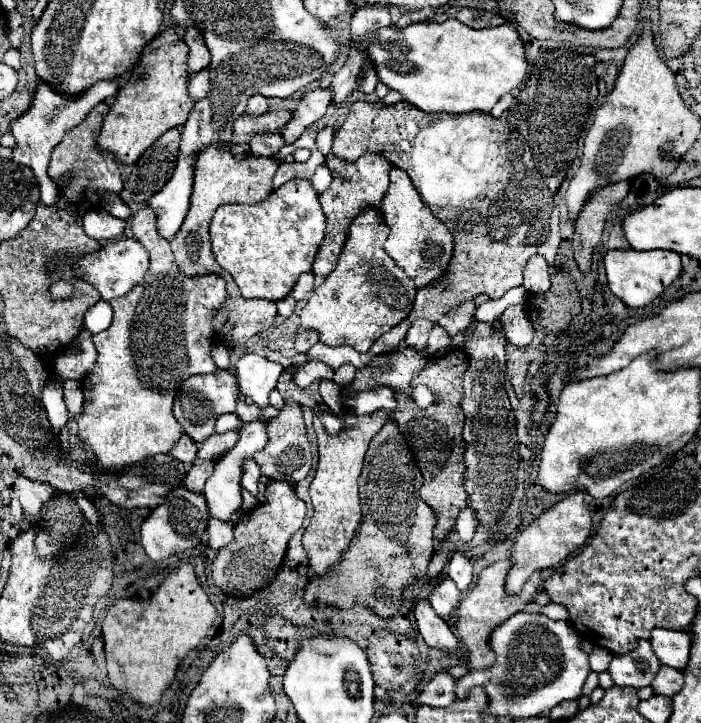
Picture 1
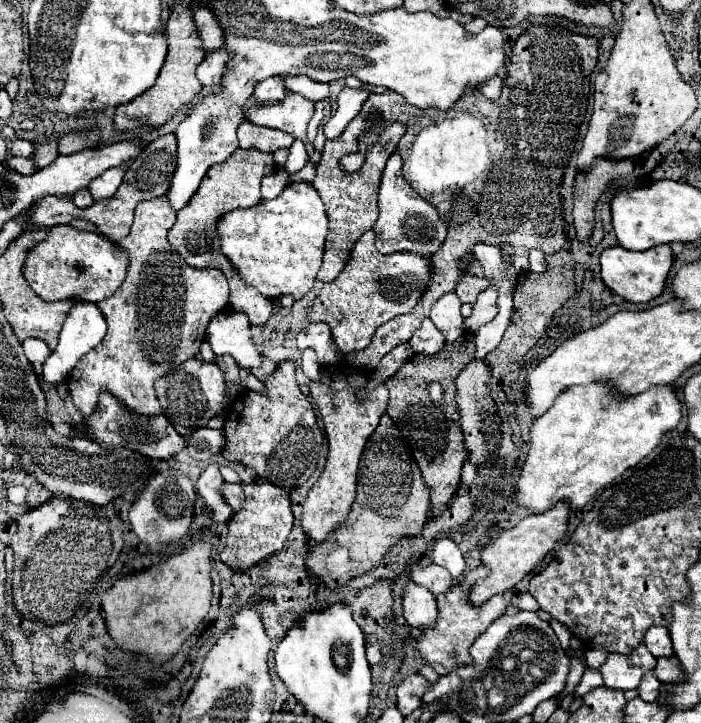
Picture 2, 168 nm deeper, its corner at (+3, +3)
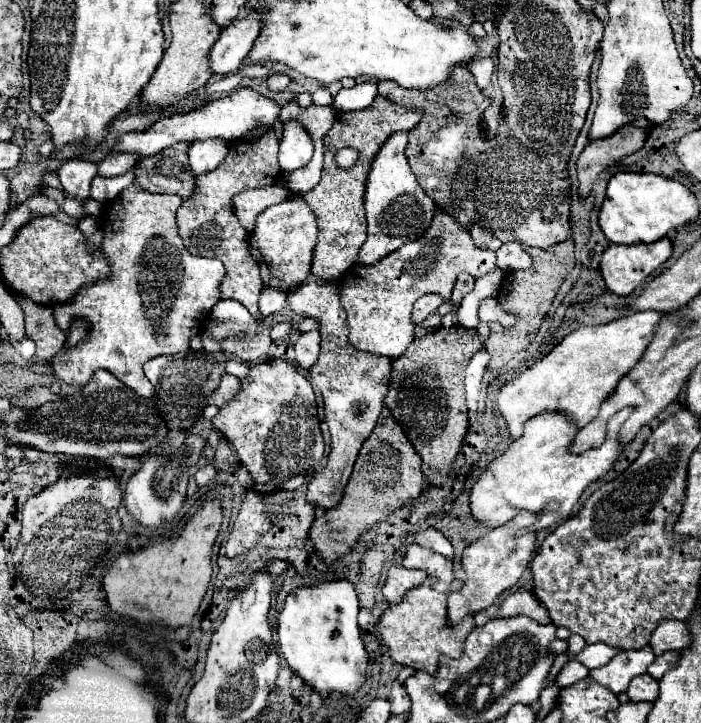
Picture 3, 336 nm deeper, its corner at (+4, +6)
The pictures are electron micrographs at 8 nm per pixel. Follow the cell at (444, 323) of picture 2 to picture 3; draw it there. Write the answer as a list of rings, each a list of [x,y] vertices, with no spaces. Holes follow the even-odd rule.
[[[436,210],[434,216],[436,220],[432,220],[432,226],[422,238],[404,244],[396,252],[378,260],[376,264],[358,264],[350,268],[338,280],[340,302],[346,310],[346,322],[350,330],[348,342],[356,350],[388,358],[402,356],[402,352],[406,352],[408,344],[412,342],[414,324],[410,320],[410,314],[412,304],[420,296],[436,292],[444,298],[444,302],[448,302],[460,272],[469,272],[476,279],[498,268],[496,252],[476,248],[470,238],[470,232],[462,228],[452,216],[444,214],[442,210]]]

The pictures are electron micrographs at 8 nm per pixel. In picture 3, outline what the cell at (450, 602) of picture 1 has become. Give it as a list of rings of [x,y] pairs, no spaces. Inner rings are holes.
[[[412,544],[404,556],[404,568],[416,568],[416,570],[424,570],[428,576],[434,576],[438,580],[442,580],[444,584],[450,584],[454,580],[454,568],[452,562],[446,560],[444,556],[422,548],[418,544]]]

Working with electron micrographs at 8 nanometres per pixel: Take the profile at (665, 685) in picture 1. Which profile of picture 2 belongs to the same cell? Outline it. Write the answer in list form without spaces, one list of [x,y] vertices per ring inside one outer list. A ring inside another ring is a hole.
[[[647,671],[643,675],[637,691],[639,691],[639,697],[643,701],[655,701],[659,697],[659,693],[661,693],[661,687],[663,687],[663,683],[655,677],[655,673],[653,671]]]

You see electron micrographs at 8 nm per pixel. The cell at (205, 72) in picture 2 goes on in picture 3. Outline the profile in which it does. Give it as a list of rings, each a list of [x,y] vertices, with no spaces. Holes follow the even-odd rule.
[[[246,4],[246,12],[222,30],[220,38],[210,50],[210,70],[214,76],[226,76],[238,70],[244,56],[250,52],[256,34],[260,32],[260,14]]]

